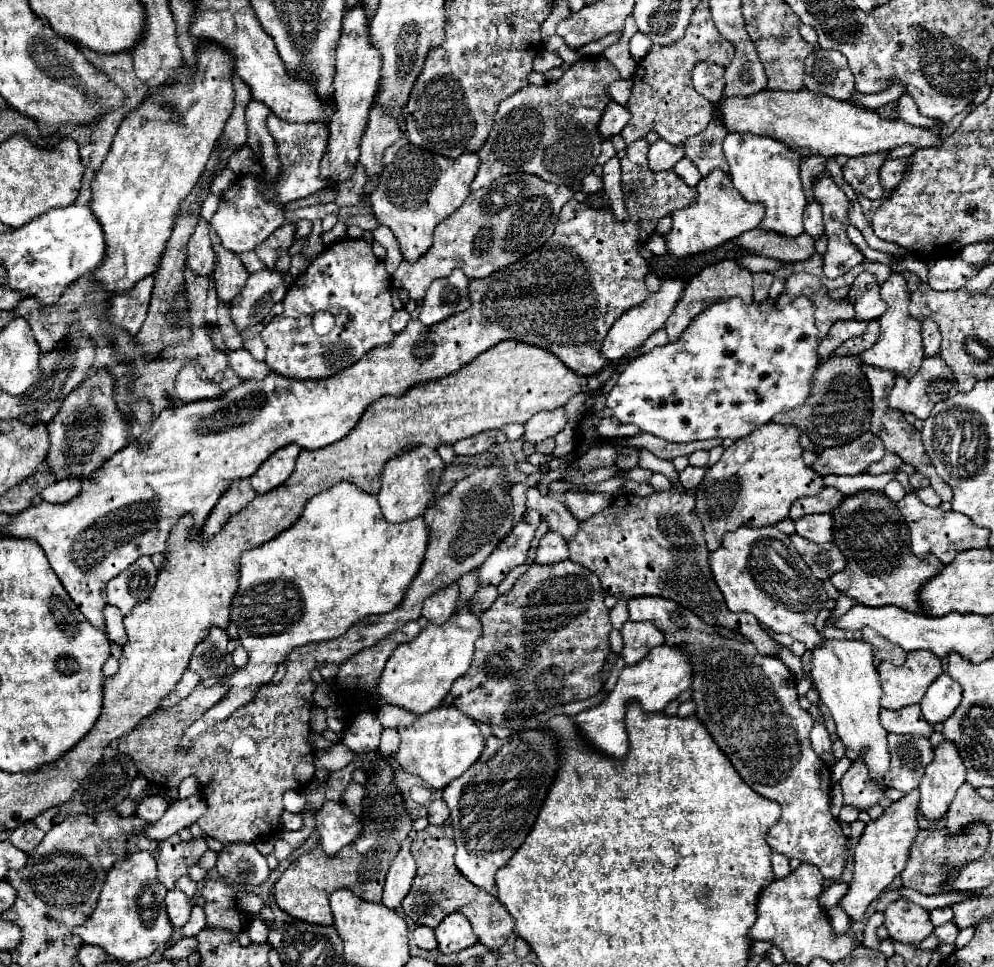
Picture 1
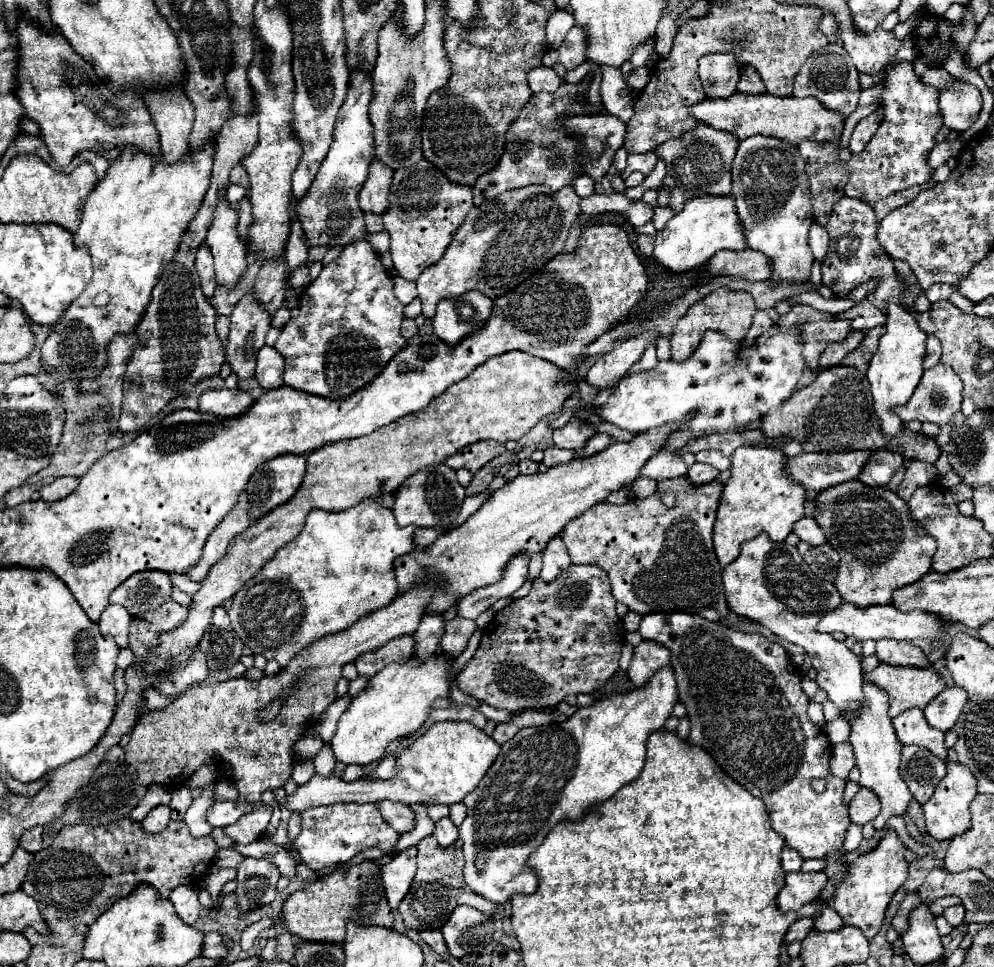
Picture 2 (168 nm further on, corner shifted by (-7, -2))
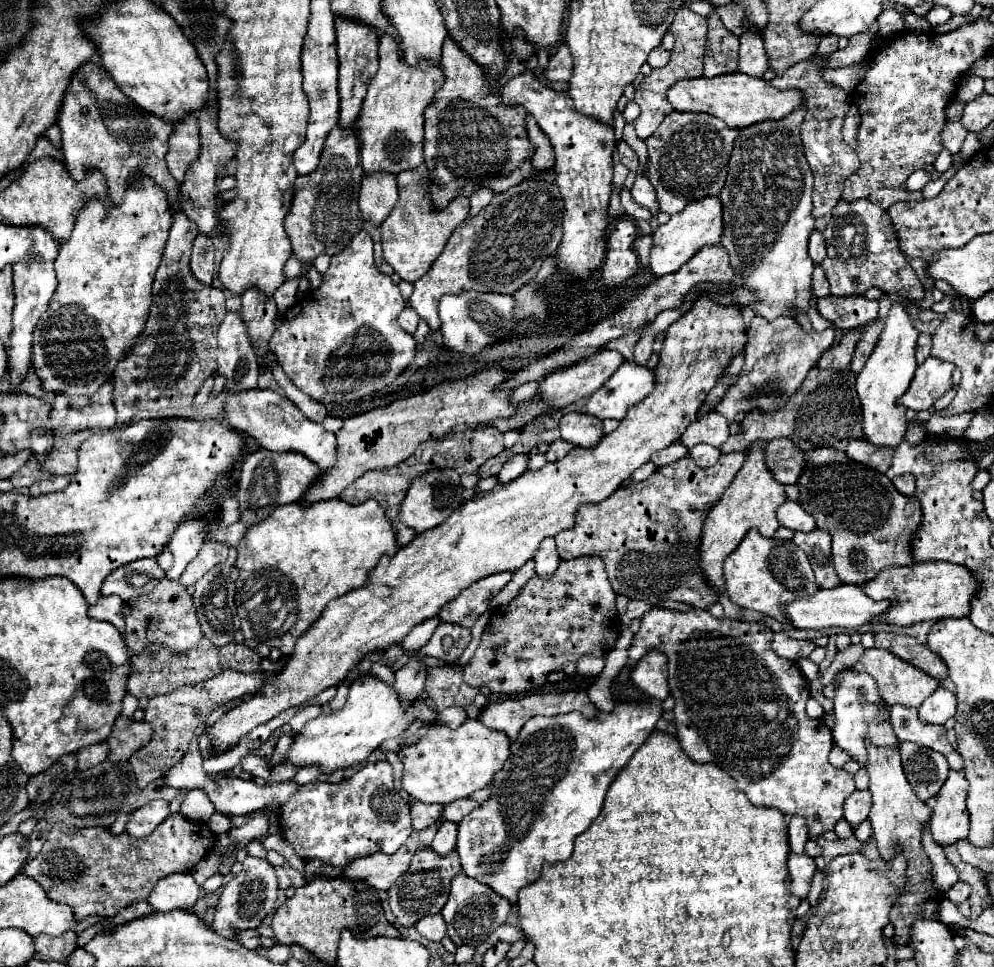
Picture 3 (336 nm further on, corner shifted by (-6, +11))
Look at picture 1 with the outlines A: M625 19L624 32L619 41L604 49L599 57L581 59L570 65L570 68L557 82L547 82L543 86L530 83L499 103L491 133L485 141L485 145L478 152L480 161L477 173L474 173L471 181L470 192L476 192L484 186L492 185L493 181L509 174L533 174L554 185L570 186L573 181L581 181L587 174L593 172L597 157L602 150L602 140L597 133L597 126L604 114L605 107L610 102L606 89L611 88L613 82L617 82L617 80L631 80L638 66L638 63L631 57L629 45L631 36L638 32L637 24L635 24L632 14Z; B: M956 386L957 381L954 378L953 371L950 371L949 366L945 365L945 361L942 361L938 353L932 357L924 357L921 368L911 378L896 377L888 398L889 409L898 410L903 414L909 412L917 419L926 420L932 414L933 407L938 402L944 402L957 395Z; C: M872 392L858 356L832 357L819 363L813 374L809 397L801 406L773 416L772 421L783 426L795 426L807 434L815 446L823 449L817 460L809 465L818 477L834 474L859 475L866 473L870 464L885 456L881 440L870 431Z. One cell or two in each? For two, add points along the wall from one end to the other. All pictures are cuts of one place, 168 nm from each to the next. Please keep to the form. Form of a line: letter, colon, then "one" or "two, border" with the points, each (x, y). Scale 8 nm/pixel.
A: two, border (599, 56), (604, 57), (618, 71), (622, 78)
B: one
C: two, border (869, 431), (865, 431), (849, 443), (827, 446), (825, 448)

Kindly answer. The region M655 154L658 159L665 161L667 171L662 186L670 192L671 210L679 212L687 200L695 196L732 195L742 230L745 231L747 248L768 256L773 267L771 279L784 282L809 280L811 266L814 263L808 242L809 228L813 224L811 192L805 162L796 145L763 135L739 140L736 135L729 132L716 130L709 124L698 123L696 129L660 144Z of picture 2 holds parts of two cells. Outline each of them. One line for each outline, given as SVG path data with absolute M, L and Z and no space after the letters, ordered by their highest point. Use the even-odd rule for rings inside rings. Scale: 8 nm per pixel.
M698 123L696 129L685 132L682 136L660 144L655 154L658 159L665 161L667 171L662 186L670 192L669 208L679 212L687 200L695 196L731 195L731 169L738 145L736 135L703 123Z
M763 135L739 140L738 149L732 164L731 195L735 199L737 215L745 231L747 248L763 252L773 267L773 281L802 282L809 280L814 263L812 249L809 247L809 228L813 224L811 192L806 175L805 162L796 145L778 138Z

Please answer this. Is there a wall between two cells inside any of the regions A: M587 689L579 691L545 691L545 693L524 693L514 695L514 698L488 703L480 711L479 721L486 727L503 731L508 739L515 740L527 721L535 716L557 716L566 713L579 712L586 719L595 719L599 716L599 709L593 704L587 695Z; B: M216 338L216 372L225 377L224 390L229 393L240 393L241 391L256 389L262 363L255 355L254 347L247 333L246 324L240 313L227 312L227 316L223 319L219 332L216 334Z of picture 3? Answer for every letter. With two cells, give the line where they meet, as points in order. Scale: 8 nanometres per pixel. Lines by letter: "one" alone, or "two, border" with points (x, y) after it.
A: one
B: one

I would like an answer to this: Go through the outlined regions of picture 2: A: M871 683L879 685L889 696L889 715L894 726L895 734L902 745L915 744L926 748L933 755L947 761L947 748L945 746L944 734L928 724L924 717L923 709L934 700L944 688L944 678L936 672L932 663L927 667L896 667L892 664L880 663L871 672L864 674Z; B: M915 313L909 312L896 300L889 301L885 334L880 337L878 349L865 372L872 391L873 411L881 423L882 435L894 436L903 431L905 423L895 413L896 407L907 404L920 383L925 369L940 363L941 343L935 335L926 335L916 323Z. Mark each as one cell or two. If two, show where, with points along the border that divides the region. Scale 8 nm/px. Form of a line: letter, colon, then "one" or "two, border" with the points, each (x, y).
A: two, border (922, 709), (920, 707), (910, 707), (893, 718)
B: two, border (927, 335), (922, 363), (924, 369)

